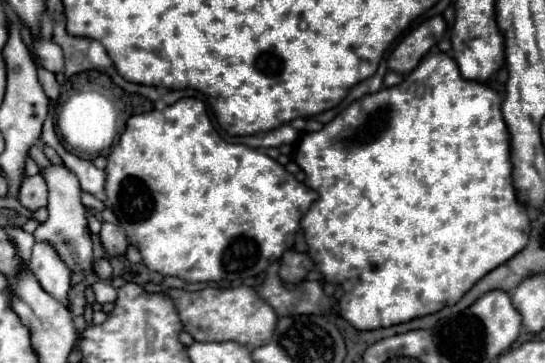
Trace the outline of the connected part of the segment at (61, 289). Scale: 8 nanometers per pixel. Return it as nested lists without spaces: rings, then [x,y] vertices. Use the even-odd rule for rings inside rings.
[[[35,243],[29,267],[35,273],[43,291],[67,307],[69,289],[71,289],[71,273],[63,265],[63,261],[55,257],[55,249],[51,249],[51,245],[47,243]]]

